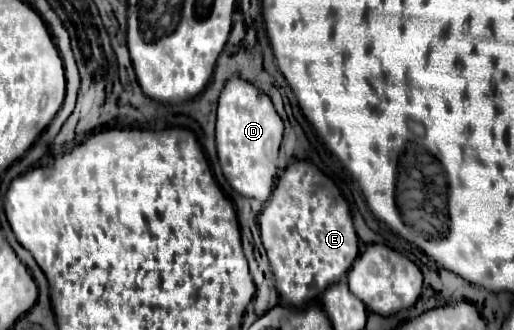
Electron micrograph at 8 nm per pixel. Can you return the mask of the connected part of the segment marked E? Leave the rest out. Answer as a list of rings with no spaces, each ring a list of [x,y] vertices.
[[[293,162],[279,178],[273,196],[259,216],[261,240],[275,276],[281,302],[301,308],[347,274],[359,254],[349,206],[339,188],[311,162]]]

